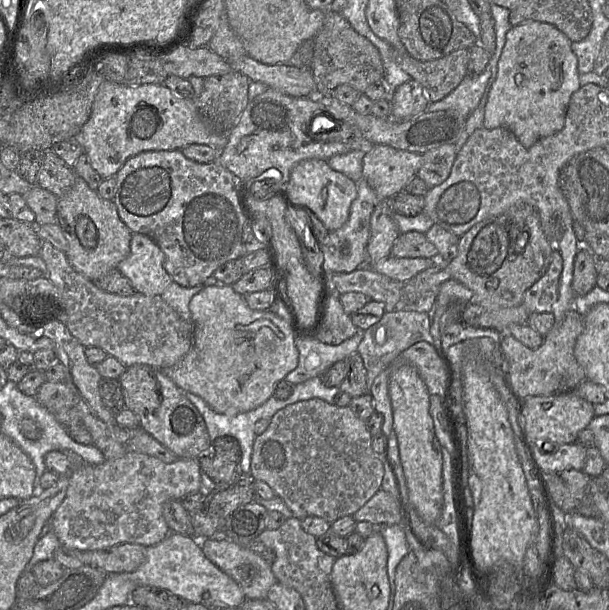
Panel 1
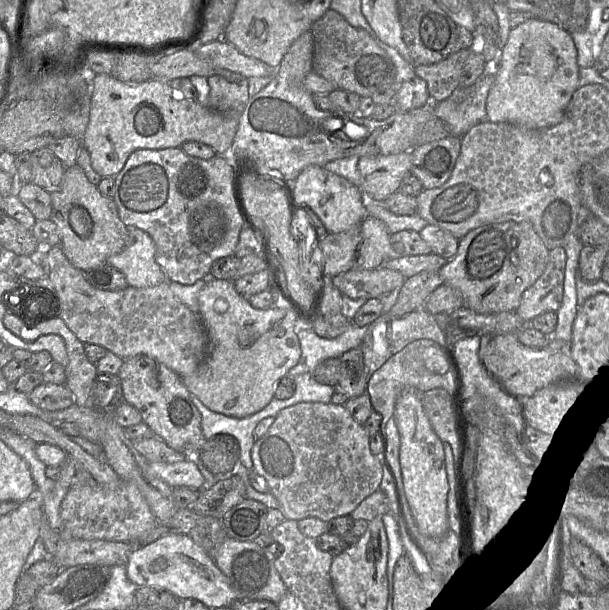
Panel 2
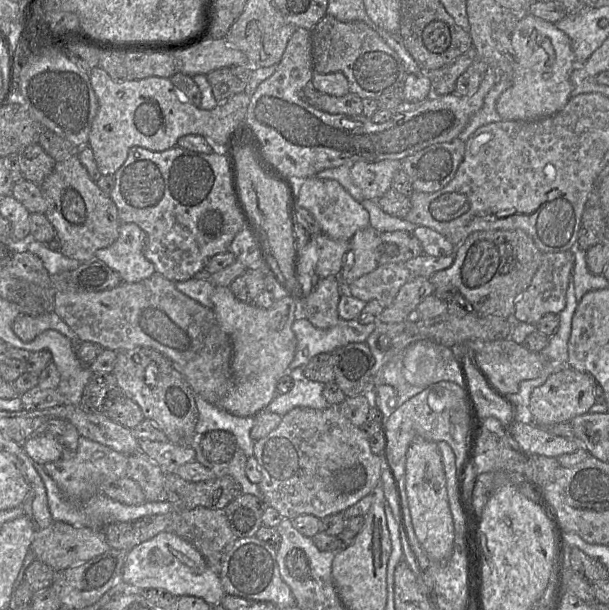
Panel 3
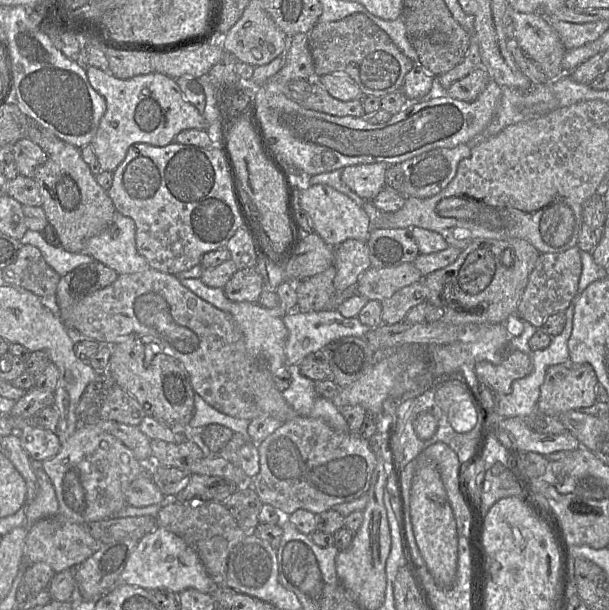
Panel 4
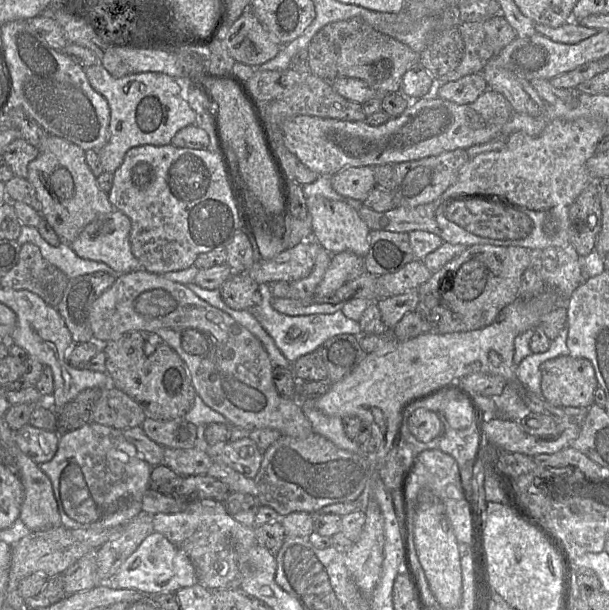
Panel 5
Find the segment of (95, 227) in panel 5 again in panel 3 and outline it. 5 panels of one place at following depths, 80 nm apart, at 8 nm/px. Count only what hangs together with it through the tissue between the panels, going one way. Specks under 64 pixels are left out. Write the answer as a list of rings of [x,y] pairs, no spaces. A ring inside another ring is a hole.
[[[121,223],[118,238],[108,247],[96,251],[95,258],[118,272],[123,282],[136,283],[152,276],[156,270],[143,254],[146,233],[135,223]]]

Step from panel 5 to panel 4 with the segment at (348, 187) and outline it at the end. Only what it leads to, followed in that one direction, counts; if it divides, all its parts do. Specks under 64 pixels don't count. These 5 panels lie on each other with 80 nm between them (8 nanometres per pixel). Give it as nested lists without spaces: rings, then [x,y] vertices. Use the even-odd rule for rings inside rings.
[[[385,163],[351,165],[342,169],[341,180],[362,199],[371,201],[385,188],[387,166]]]

